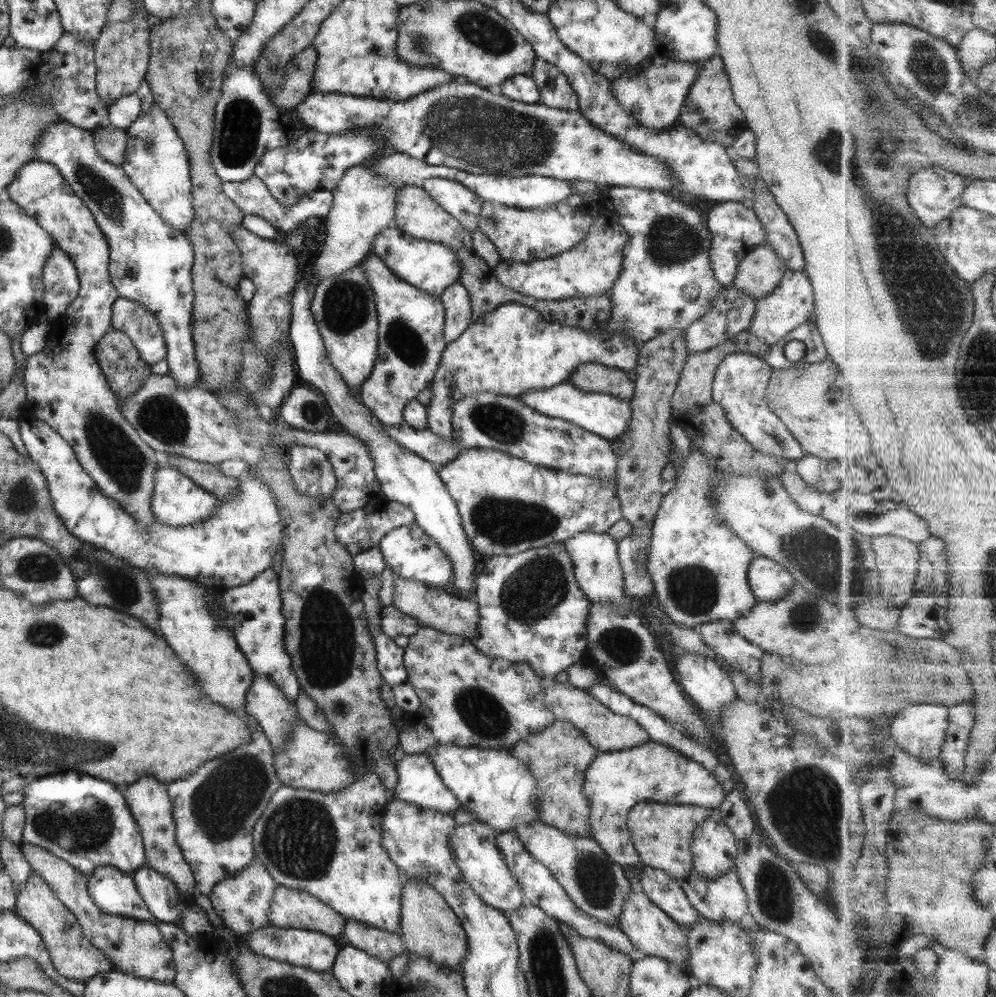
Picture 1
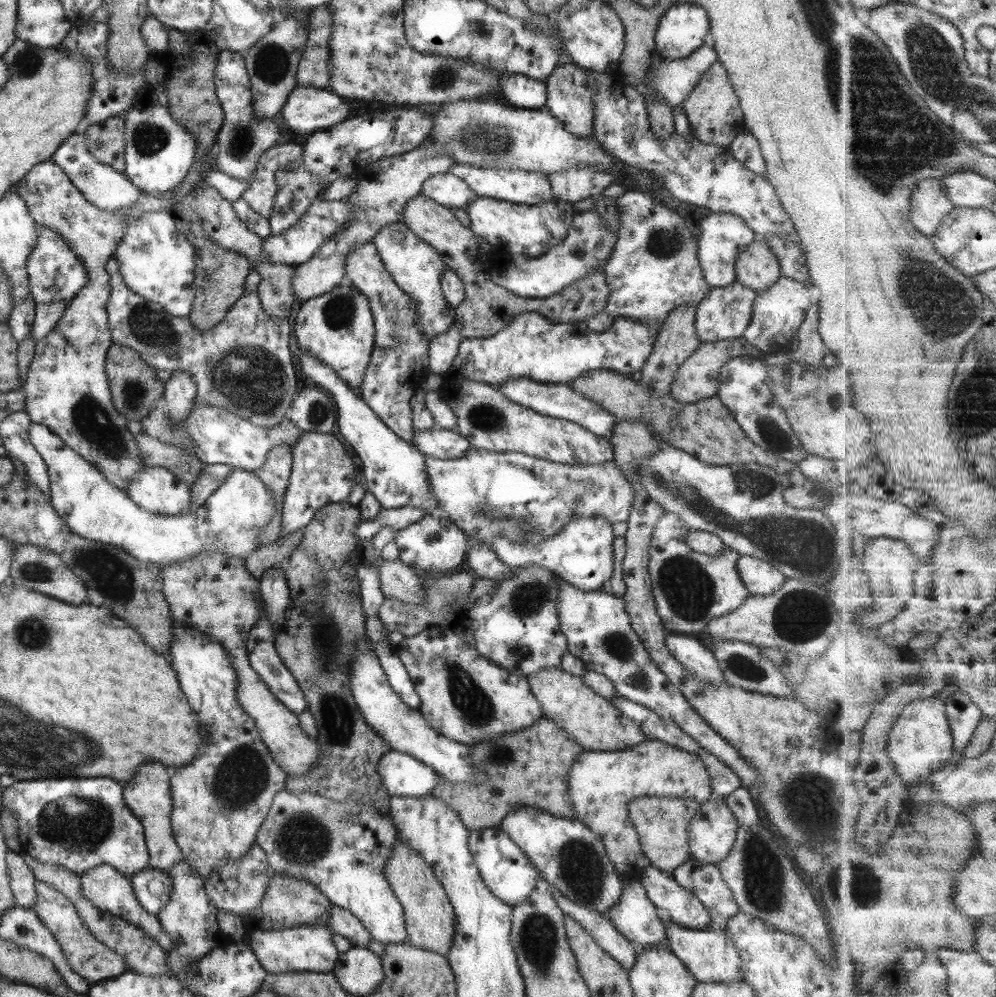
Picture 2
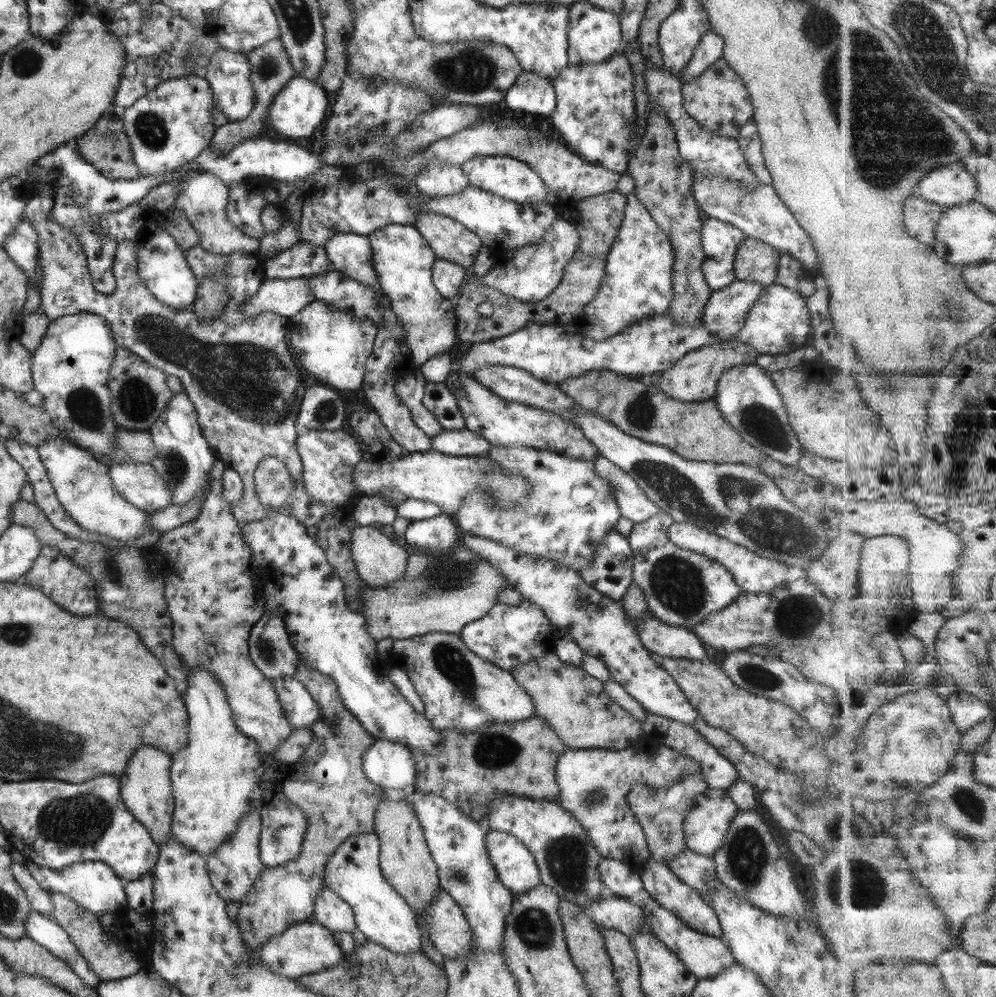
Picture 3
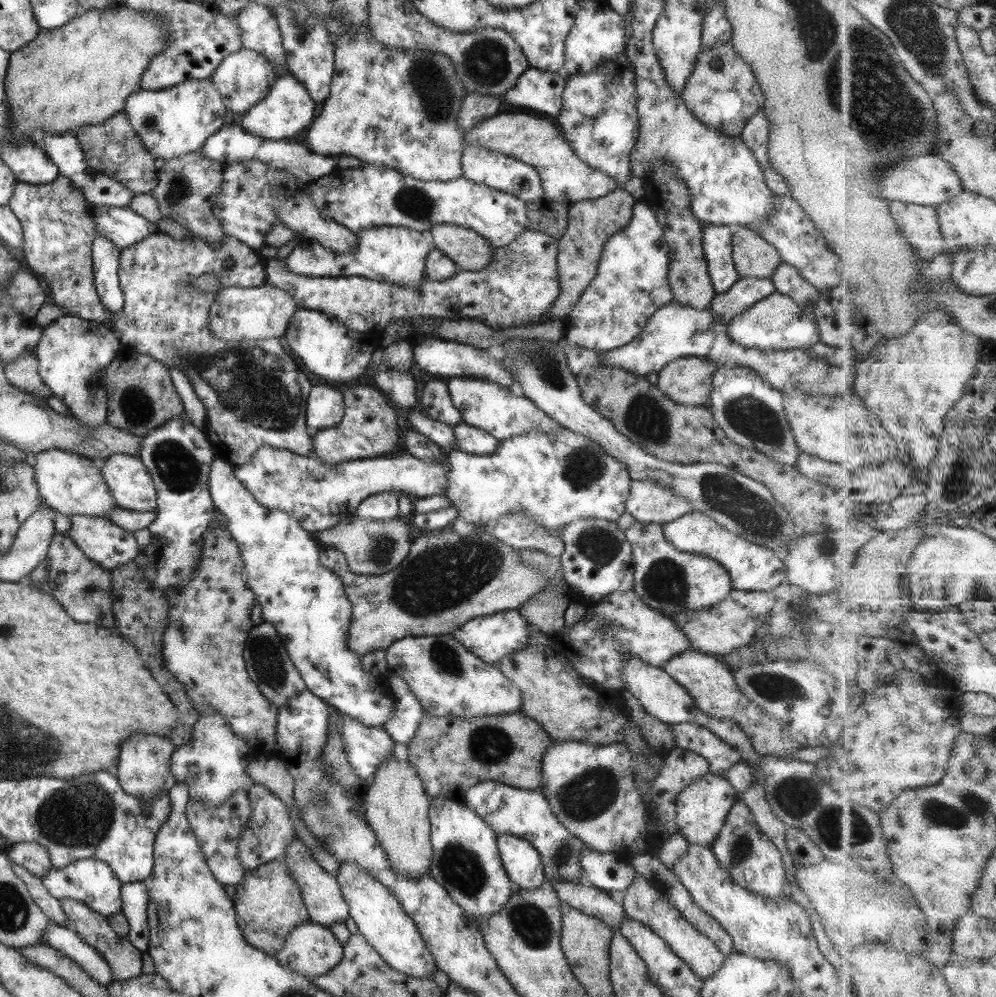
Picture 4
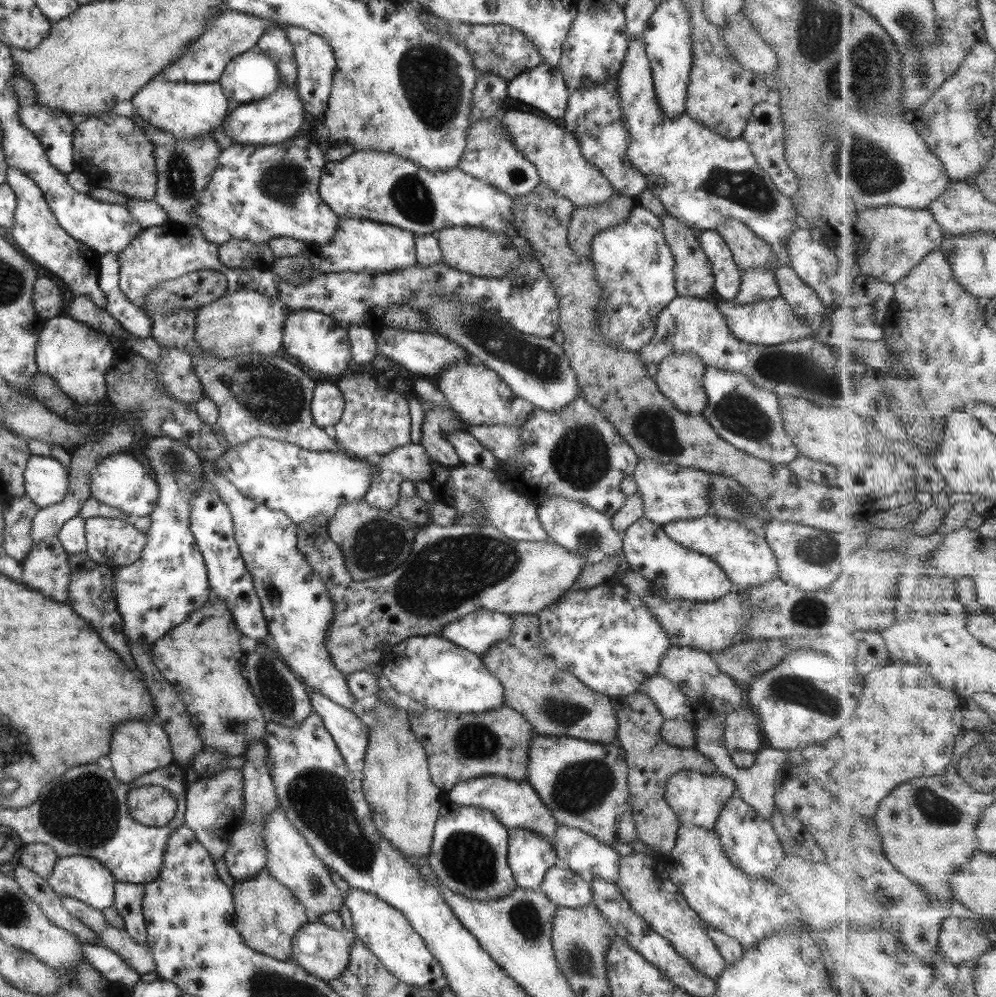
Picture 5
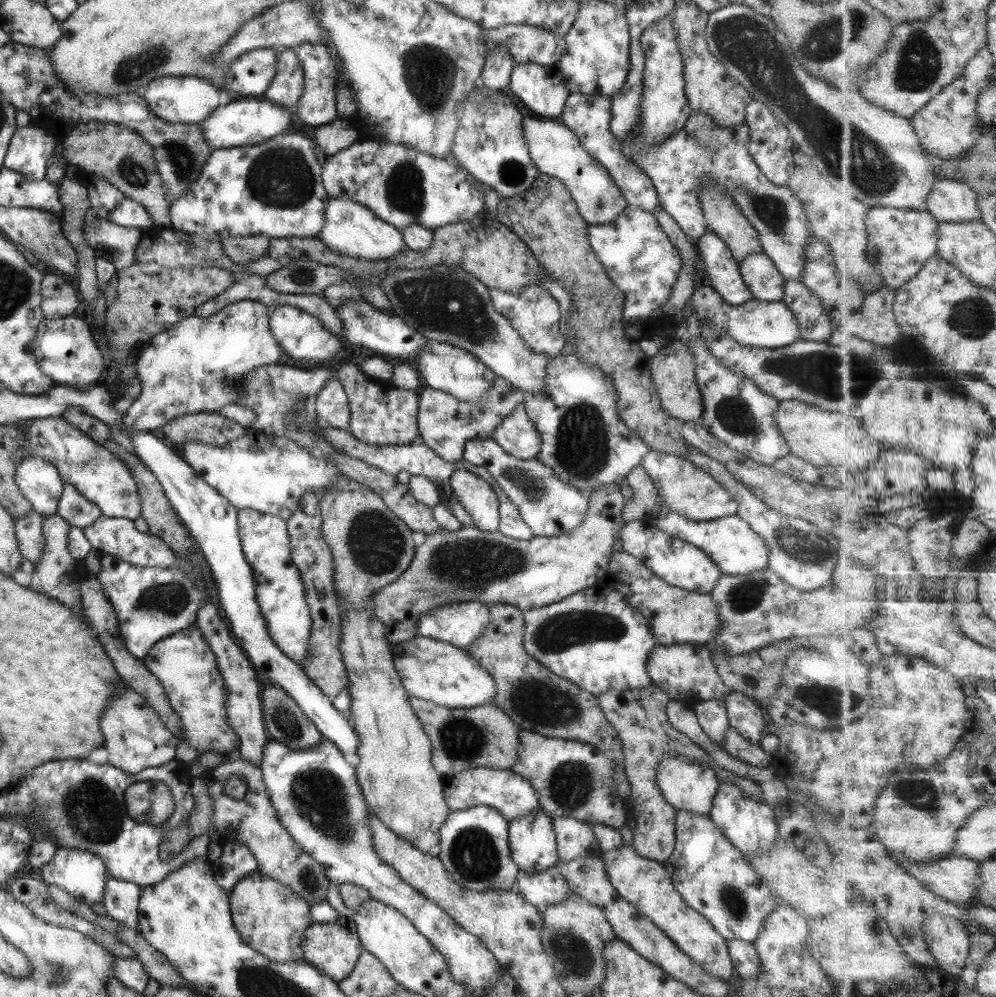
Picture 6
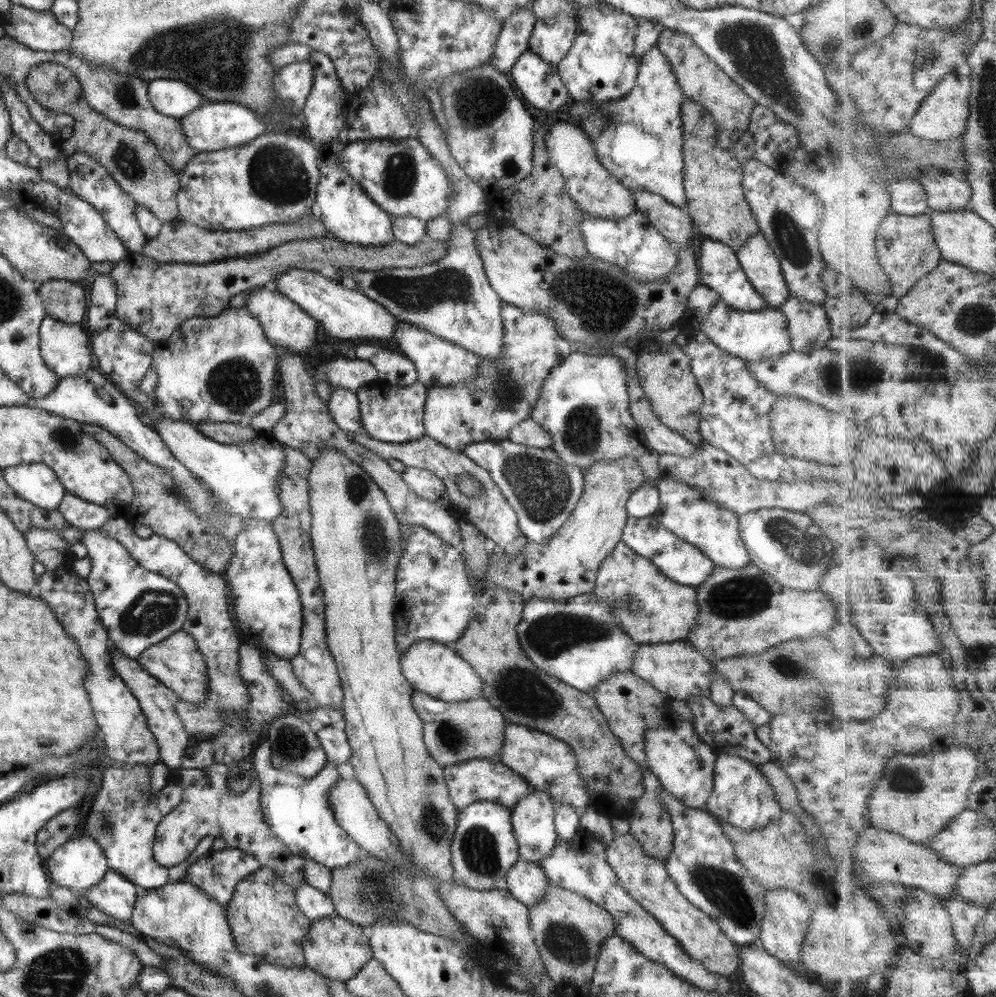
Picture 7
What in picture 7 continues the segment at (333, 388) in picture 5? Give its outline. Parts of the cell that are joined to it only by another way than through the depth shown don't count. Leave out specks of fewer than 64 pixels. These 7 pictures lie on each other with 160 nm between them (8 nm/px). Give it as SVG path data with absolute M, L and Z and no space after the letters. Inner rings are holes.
M332 389L326 409L337 428L347 433L365 433L360 425L357 397L347 389Z

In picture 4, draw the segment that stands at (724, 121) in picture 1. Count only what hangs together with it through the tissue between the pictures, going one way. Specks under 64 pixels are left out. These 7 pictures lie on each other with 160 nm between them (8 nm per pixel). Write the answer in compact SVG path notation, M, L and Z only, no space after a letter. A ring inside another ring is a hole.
M730 41L697 54L693 70L680 90L680 98L699 123L733 138L740 137L748 117L761 110L765 100L754 74L732 49Z

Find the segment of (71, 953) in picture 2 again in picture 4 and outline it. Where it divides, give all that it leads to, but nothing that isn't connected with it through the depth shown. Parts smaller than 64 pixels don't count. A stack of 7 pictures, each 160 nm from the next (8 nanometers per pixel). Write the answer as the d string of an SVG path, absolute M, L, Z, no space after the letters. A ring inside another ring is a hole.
M62 898L58 900L66 920L70 924L70 928L75 931L79 938L91 948L94 948L100 958L102 958L110 970L113 980L123 981L128 978L133 978L141 974L141 951L133 948L127 938L117 936L115 932L109 927L105 916L89 910L82 902Z

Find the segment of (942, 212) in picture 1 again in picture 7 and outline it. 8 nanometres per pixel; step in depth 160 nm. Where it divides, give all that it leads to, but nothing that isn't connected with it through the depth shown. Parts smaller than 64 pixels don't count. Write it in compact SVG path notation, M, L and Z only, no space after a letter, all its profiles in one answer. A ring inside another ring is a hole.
M899 213L889 214L879 228L876 246L879 262L882 263L882 267L892 282L893 296L898 299L902 299L909 293L917 281L935 270L943 260L941 249L935 240L932 218L928 213L915 216Z

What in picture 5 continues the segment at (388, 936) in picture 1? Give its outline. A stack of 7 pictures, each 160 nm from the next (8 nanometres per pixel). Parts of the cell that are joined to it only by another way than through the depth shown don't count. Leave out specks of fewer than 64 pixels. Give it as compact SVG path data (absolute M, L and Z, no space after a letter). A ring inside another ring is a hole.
M279 805L264 816L263 832L266 846L264 867L279 884L292 892L305 909L308 922L315 923L318 916L326 912L339 912L344 904L344 896L331 880L330 871L313 855L303 835L287 820Z

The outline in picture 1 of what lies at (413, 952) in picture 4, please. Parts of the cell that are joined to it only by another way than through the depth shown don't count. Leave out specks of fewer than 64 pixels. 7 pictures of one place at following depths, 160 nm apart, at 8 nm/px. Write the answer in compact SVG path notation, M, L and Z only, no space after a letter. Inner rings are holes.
M365 773L358 779L355 779L347 788L339 792L332 792L331 794L279 785L273 791L269 802L261 811L259 818L255 819L252 826L251 836L254 858L265 867L269 876L278 885L308 892L311 896L314 896L317 900L333 909L337 914L340 914L344 919L350 918L351 920L359 921L362 924L367 924L387 932L399 933L400 896L404 879L400 870L389 860L389 857L387 857L387 854L385 854L380 845L382 816L387 801L386 792L387 790L381 784L381 779L373 773Z

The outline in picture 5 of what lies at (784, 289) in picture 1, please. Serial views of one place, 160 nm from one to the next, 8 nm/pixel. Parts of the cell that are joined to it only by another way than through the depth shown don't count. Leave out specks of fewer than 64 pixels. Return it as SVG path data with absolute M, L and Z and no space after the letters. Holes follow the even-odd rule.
M781 296L745 304L733 304L730 300L722 300L718 301L715 306L724 316L729 332L737 340L747 344L773 346L813 335L812 330L802 324Z

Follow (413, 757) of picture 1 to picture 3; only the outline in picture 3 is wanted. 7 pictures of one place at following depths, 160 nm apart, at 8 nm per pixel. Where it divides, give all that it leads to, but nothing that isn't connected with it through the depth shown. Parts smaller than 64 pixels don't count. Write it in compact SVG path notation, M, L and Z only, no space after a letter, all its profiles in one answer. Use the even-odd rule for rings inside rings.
M384 738L367 747L362 756L362 769L367 780L385 790L412 791L415 782L415 761L408 747Z

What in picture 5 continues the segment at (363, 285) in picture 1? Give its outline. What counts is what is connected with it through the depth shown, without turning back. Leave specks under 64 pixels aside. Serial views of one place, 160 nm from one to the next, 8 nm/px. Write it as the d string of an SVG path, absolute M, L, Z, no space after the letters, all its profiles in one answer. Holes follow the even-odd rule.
M315 310L289 311L283 323L280 346L289 356L297 358L309 370L321 372L321 374L327 374L327 376L343 376L349 360L352 360L347 331L331 317L315 312Z

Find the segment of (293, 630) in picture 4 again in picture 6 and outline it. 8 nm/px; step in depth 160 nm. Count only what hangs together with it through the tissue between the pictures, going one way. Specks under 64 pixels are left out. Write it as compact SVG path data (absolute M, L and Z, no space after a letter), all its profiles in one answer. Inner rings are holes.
M248 508L236 511L236 521L242 553L253 574L255 602L269 637L283 655L299 665L307 655L312 622L309 606L305 604L299 570L290 557L286 522L274 514L263 514Z

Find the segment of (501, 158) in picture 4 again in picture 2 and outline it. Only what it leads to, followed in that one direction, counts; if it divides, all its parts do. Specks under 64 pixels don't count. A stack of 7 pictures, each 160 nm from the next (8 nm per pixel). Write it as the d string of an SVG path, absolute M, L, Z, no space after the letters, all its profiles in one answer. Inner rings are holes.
M456 164L448 170L460 178L476 195L519 205L539 205L554 199L551 183L542 173L529 173L523 170L503 170L495 168L479 169L465 164Z

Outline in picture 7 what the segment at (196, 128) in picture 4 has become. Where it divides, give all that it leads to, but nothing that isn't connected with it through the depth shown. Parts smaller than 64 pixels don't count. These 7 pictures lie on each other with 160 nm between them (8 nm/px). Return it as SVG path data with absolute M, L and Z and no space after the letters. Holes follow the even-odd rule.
M171 79L148 81L147 97L153 109L163 117L183 118L197 109L205 100L187 83Z

